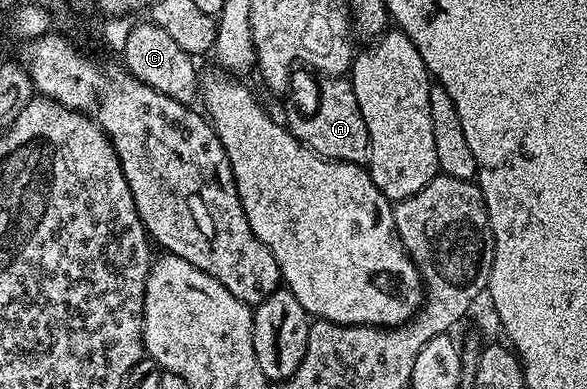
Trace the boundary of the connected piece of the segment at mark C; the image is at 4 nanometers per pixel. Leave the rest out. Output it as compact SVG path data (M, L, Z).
M149 22L135 23L134 29L128 34L128 42L124 42L120 53L121 59L126 59L125 71L140 82L152 86L152 90L160 90L176 102L187 106L193 105L200 96L200 71L196 65L195 57L190 56L176 41L160 26Z

